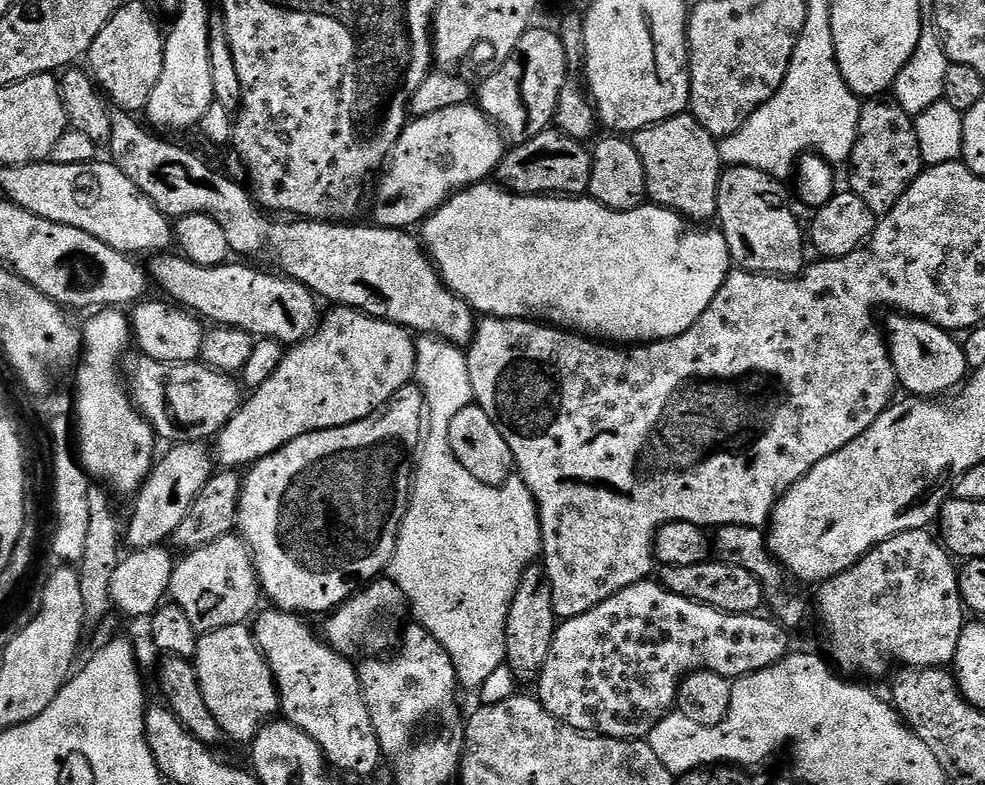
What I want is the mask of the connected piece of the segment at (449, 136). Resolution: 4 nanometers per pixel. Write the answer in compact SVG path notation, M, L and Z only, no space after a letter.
M472 102L443 108L434 114L415 117L404 125L404 132L398 138L391 157L387 161L386 171L379 177L381 180L376 188L376 209L372 212L376 220L373 221L381 228L405 230L415 229L415 224L416 227L423 225L429 216L433 216L460 189L485 183L504 160L506 155L504 144L506 145L506 137L496 121L489 118Z

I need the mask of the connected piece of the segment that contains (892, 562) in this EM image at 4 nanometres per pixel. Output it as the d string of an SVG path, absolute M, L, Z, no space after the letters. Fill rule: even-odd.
M914 526L909 532L900 532L897 536L891 536L886 542L882 542L877 548L871 548L868 553L855 564L853 568L847 568L842 574L838 574L833 580L826 580L819 585L820 592L814 596L814 612L820 615L820 628L824 631L824 636L828 639L828 644L832 647L831 659L841 664L848 672L861 672L864 676L884 676L891 666L892 660L896 666L907 666L912 670L922 668L944 668L951 665L956 658L958 650L958 638L962 638L964 626L966 623L966 609L962 598L960 597L960 577L958 575L957 565L947 548L935 535L923 532L920 526Z

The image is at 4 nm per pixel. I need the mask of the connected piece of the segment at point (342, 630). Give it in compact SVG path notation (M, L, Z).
M377 578L371 584L364 585L356 595L325 619L329 619L323 628L327 639L349 658L368 658L373 654L391 653L402 640L402 627L392 617L392 592L394 596L394 585L388 578Z

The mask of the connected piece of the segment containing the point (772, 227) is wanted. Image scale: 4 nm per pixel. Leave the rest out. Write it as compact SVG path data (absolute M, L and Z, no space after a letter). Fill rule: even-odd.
M754 166L725 167L718 182L716 216L720 220L718 228L726 238L733 265L745 272L795 278L806 267L806 232L800 229L788 205L788 192L780 184L783 183L778 182L777 177L756 170Z

